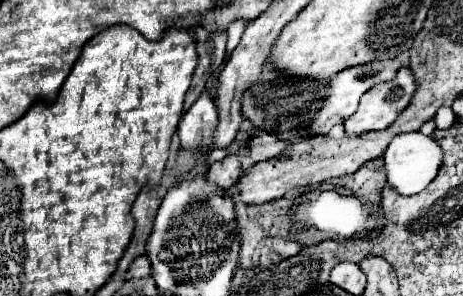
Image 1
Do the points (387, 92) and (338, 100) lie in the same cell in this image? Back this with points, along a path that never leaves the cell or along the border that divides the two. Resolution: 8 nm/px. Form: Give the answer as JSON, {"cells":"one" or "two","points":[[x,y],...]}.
{"cells":"two","points":[[343,125],[343,119],[357,112],[361,97],[369,89],[372,89],[376,84],[388,82],[389,79],[396,78],[396,74],[406,64]]}

